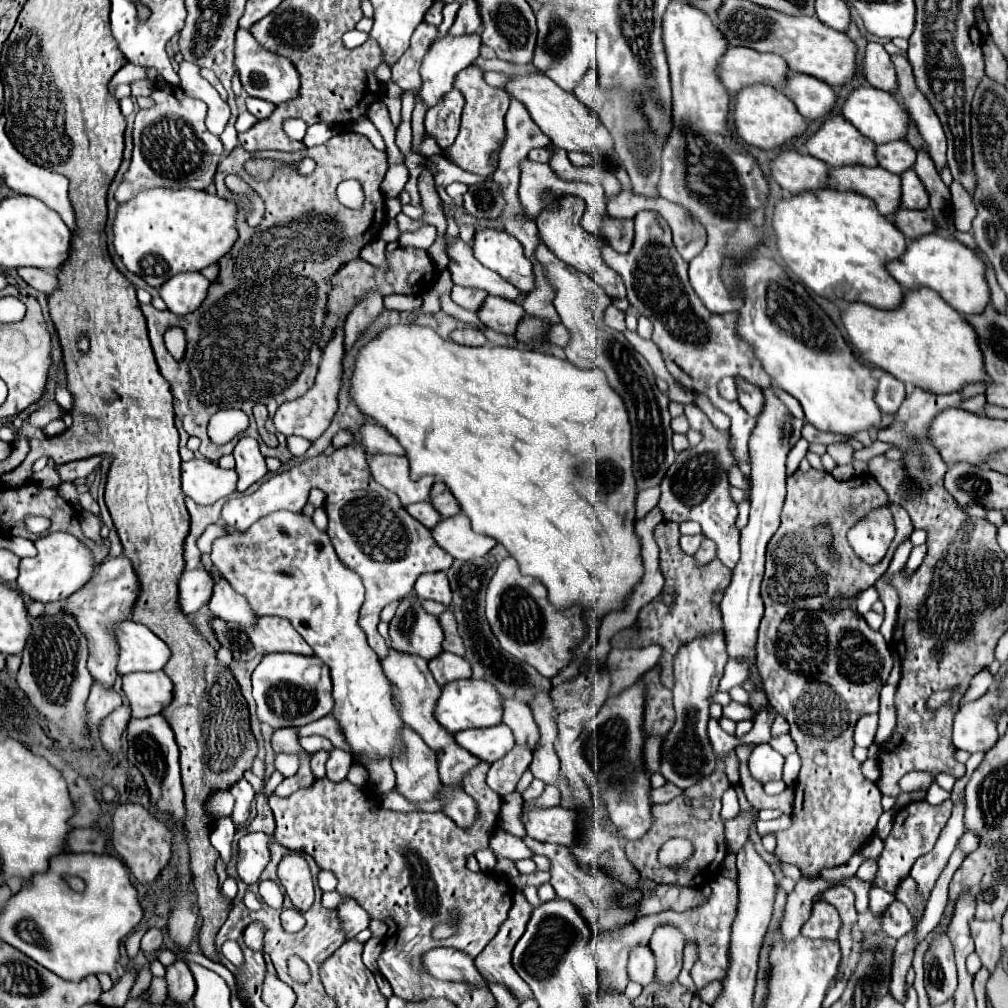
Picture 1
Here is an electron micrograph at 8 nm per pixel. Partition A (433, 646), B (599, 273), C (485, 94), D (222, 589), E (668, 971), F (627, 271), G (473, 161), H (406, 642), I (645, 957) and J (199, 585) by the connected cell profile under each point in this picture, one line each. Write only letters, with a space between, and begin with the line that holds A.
A H
B
C G
D
E
F
I
J

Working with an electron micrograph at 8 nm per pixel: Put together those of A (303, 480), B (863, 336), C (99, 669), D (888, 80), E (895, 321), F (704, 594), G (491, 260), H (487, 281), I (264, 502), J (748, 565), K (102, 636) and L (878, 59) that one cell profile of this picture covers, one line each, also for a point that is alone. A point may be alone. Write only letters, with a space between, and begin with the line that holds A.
A I
B E
C K
D L
F
G
H
J

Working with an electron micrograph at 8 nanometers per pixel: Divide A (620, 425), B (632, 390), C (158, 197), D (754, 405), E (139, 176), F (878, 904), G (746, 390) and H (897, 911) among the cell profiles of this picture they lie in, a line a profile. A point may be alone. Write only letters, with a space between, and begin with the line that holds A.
A
B
C
D G
E
F
H

